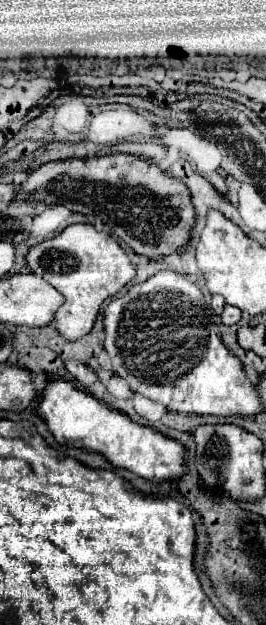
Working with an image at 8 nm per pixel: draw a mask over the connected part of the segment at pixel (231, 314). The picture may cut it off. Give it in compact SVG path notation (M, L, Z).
M228 304L224 306L224 312L222 312L222 322L224 324L238 324L240 318L242 318L242 312L238 308L228 306Z

